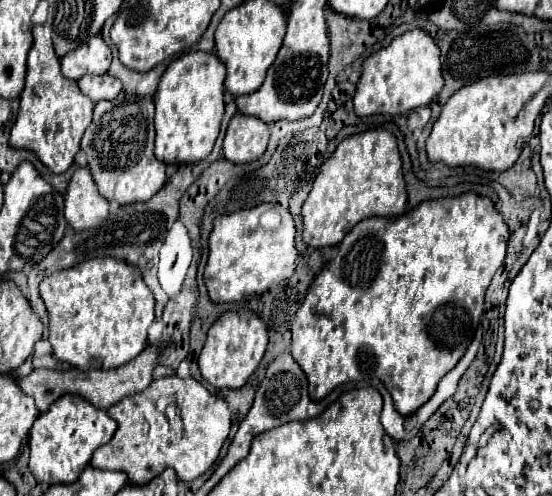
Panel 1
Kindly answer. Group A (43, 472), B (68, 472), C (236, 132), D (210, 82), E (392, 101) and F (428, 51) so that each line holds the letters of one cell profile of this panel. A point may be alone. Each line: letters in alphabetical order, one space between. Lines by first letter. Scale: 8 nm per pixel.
A B
C
D
E F

